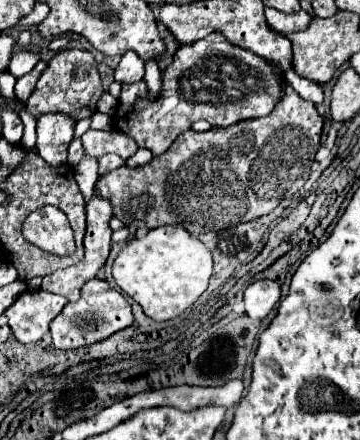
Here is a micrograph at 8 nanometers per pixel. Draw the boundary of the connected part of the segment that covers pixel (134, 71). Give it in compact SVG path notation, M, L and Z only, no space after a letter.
M127 51L117 69L115 69L115 81L119 81L121 85L131 85L131 83L137 83L143 79L143 73L145 73L145 65L143 61L139 61L137 53L131 53Z

